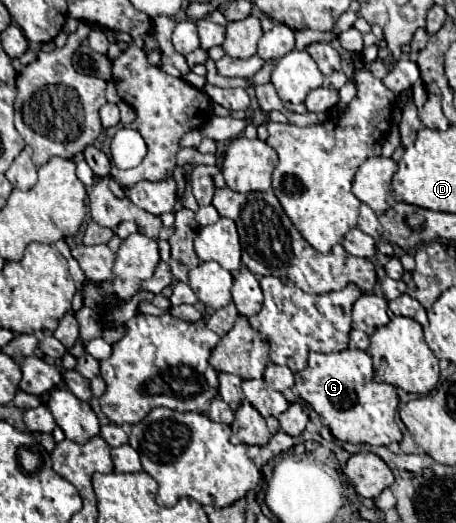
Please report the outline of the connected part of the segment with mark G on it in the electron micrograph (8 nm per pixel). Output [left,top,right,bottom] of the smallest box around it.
[294,351,402,445]

